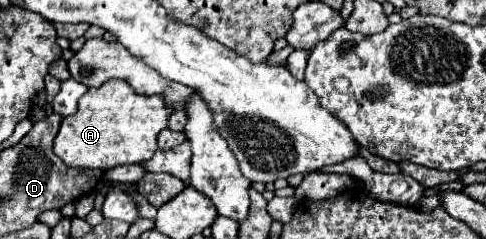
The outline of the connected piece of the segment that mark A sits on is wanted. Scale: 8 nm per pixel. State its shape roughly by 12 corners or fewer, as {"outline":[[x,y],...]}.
{"outline":[[107,81],[55,137],[69,167],[143,163],[173,113]]}

